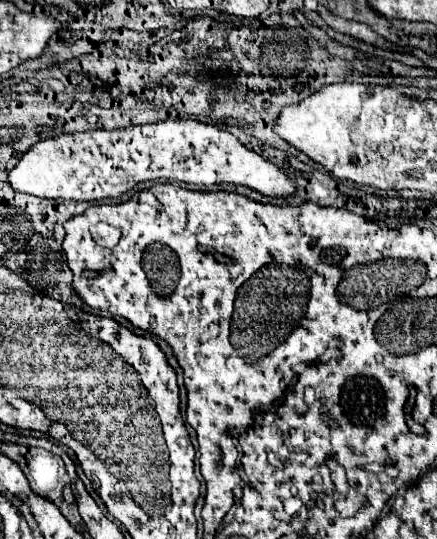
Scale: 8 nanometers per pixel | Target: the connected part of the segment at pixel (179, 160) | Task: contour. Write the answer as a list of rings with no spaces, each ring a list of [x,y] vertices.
[[[164,120],[120,130],[60,134],[36,142],[8,174],[8,182],[16,192],[76,202],[120,198],[136,184],[160,178],[206,186],[246,186],[268,198],[288,198],[294,196],[298,188],[294,178],[260,154],[248,150],[234,134],[198,120]]]

